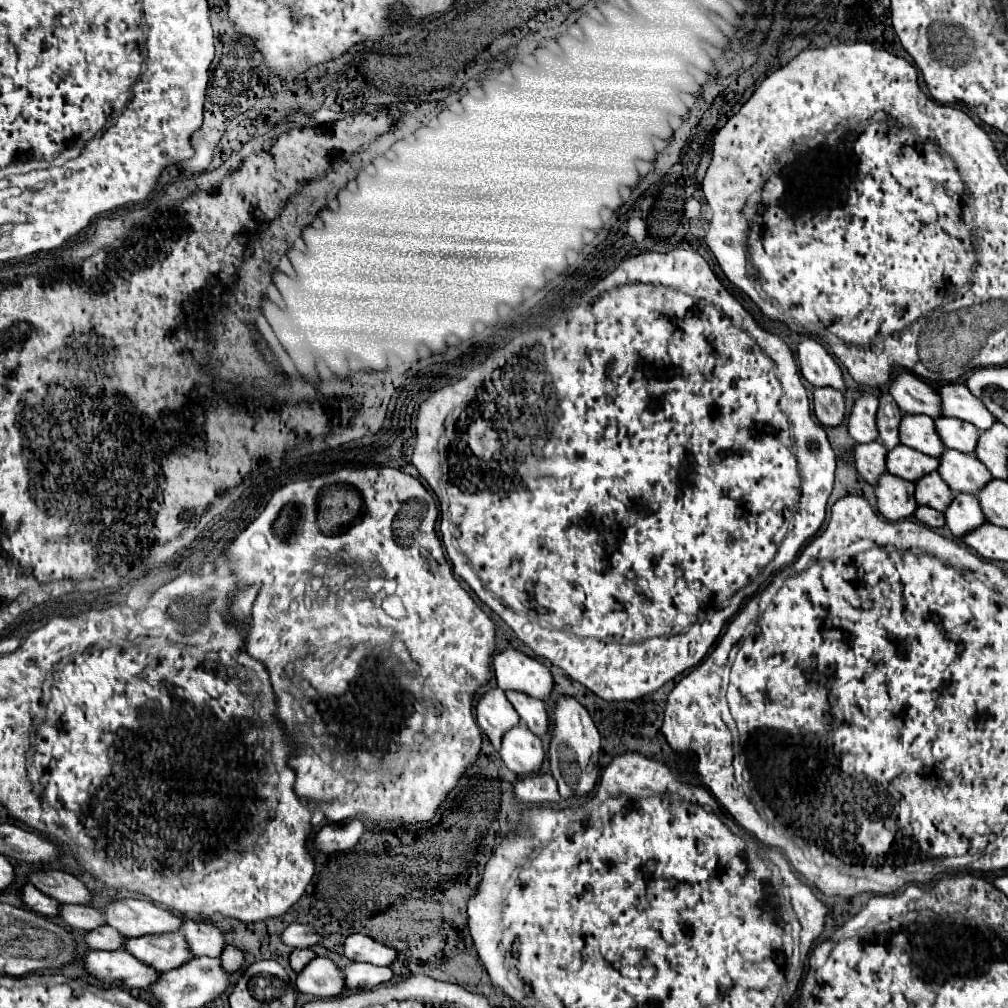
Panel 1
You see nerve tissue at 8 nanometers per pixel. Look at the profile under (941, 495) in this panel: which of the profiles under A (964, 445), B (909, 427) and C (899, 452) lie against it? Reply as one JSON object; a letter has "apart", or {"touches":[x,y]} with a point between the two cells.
{"A":"apart","B":"apart","C":{"touches":[925,475]}}

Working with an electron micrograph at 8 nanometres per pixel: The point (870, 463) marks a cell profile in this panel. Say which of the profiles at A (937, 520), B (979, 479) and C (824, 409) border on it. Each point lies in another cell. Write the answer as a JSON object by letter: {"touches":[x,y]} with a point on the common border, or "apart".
{"A":"apart","B":"apart","C":"apart"}

